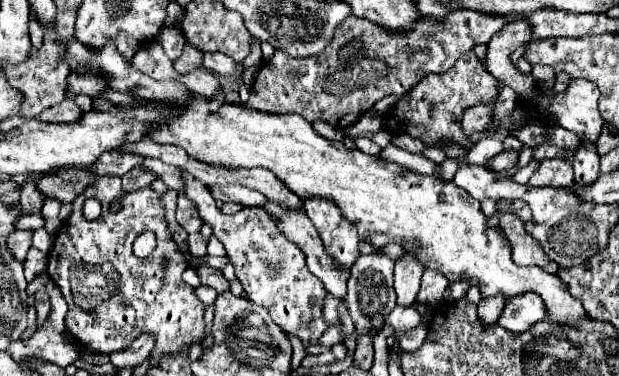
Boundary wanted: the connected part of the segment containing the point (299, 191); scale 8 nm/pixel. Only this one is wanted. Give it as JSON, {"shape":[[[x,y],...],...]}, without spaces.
{"shape":[[[72,36],[66,42],[66,54],[62,58],[72,66],[72,72],[94,70],[94,74],[102,74],[112,90],[130,94],[132,102],[142,102],[140,98],[158,98],[158,102],[182,102],[182,98],[190,98],[190,110],[182,118],[174,118],[174,122],[166,122],[162,130],[150,134],[154,142],[182,146],[192,158],[214,166],[268,168],[298,198],[318,196],[332,200],[342,216],[372,246],[380,248],[394,242],[406,248],[418,242],[422,246],[418,262],[442,272],[450,284],[458,280],[468,280],[470,286],[476,284],[482,298],[502,294],[508,300],[518,294],[536,292],[544,300],[550,322],[576,326],[588,318],[582,302],[566,290],[558,274],[548,274],[540,266],[514,264],[512,244],[506,232],[500,226],[484,224],[488,216],[482,212],[480,202],[470,198],[460,186],[454,186],[454,182],[442,182],[436,176],[406,170],[396,162],[364,154],[358,148],[350,150],[342,142],[320,136],[300,114],[262,114],[236,102],[224,102],[222,110],[210,112],[210,98],[188,90],[178,80],[154,80],[136,70],[132,62],[118,54],[114,42],[106,42],[102,50],[90,50]]]}

